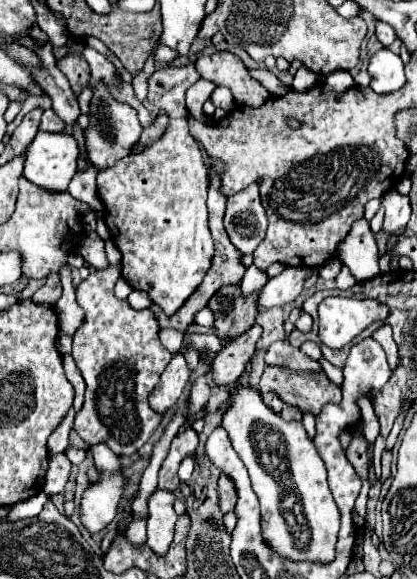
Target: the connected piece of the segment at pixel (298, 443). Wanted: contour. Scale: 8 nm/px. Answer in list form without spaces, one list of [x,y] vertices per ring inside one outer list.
[[[237,385],[223,413],[233,449],[245,463],[255,495],[261,503],[265,541],[281,557],[329,563],[335,559],[339,511],[329,491],[325,463],[301,421],[285,421],[251,385]]]

